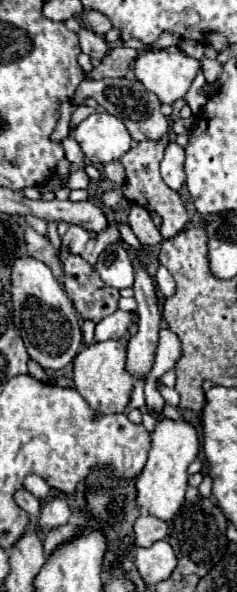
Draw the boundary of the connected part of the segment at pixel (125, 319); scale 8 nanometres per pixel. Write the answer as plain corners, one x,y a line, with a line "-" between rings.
117,311
109,317
103,317
95,325
95,337
93,341
107,341
107,339
121,339
127,335
127,327
135,323
137,319
129,311

